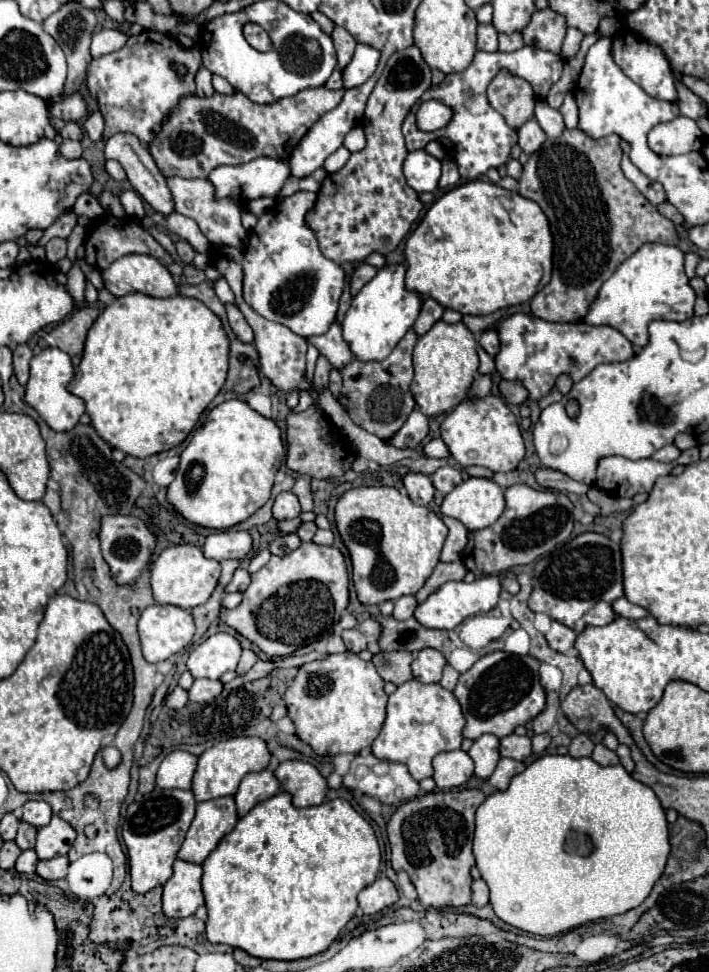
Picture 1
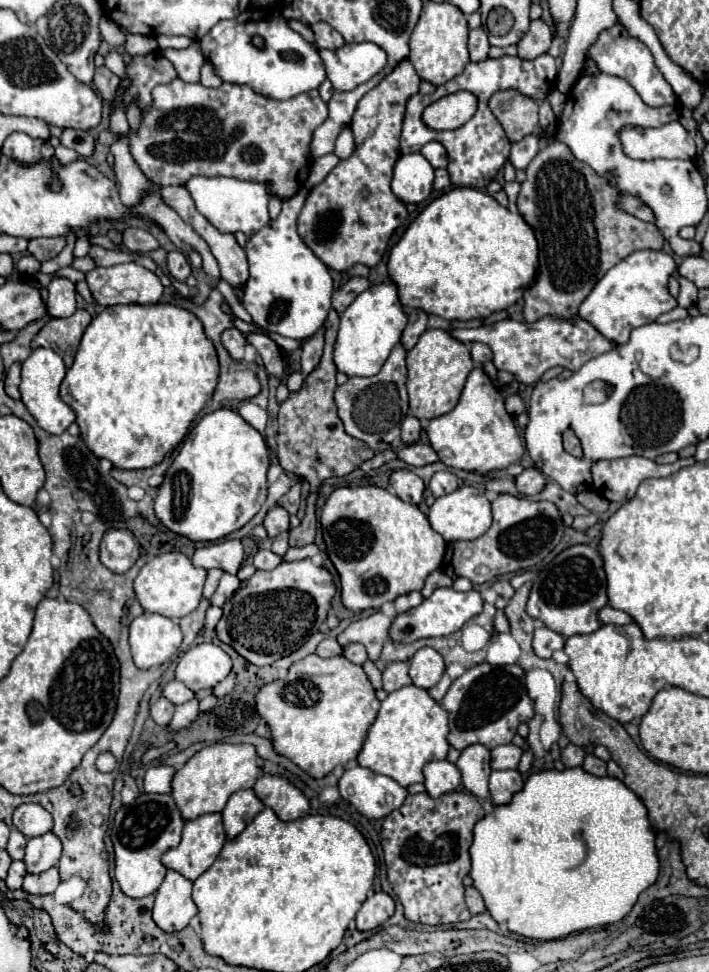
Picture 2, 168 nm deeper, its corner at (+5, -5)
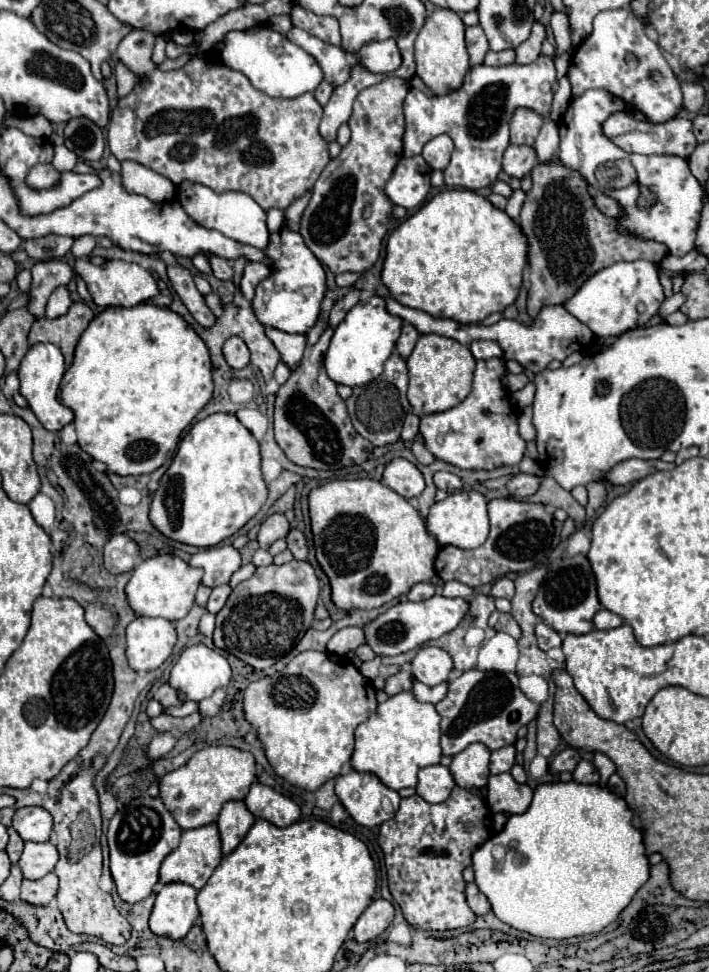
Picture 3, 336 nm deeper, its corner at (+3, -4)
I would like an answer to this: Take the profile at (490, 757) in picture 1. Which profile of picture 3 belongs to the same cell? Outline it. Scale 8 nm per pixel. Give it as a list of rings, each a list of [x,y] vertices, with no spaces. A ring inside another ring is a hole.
[[[472,743],[458,755],[454,755],[450,773],[454,781],[464,789],[484,789],[488,785],[488,763],[490,763],[490,749],[482,743]]]

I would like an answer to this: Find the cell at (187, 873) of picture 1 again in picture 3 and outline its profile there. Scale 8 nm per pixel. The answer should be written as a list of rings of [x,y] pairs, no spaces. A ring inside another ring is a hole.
[[[166,883],[156,893],[156,903],[150,915],[150,929],[154,935],[182,939],[198,919],[196,889],[188,883]]]

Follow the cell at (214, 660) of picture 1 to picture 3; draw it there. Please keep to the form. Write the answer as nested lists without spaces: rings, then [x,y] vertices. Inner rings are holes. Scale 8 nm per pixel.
[[[192,645],[182,651],[170,671],[170,685],[182,695],[182,701],[202,701],[218,687],[230,681],[230,665],[224,655],[206,645]]]

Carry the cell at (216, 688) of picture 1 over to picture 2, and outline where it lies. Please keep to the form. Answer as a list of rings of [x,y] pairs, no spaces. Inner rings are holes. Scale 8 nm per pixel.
[[[192,698],[190,702],[186,702],[182,706],[176,706],[176,712],[174,712],[174,718],[168,724],[168,730],[178,732],[178,730],[186,728],[192,720],[196,720],[196,716],[198,716],[198,700]]]

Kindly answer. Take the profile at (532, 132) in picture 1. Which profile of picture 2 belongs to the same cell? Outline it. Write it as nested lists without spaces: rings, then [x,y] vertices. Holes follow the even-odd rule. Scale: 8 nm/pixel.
[[[530,134],[526,138],[522,138],[520,142],[514,142],[512,144],[512,150],[510,150],[510,164],[516,168],[516,170],[524,170],[530,160],[538,154],[540,146],[538,146],[538,136],[536,134]]]

